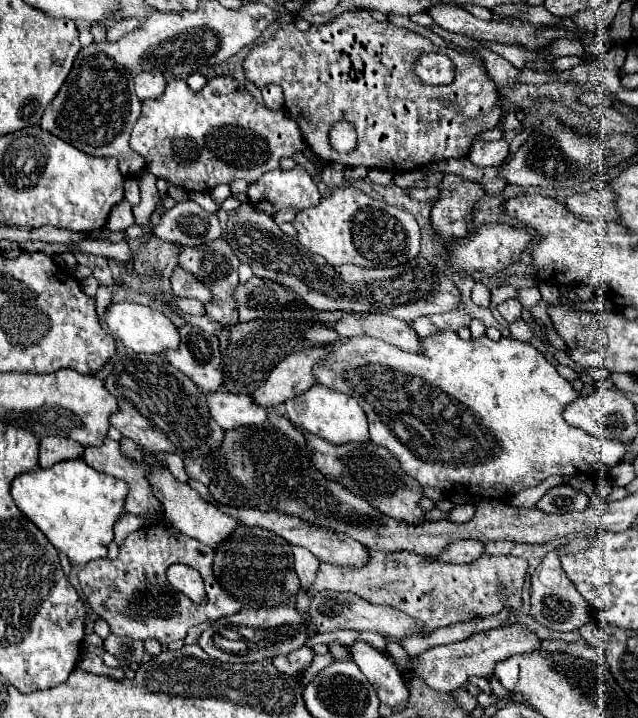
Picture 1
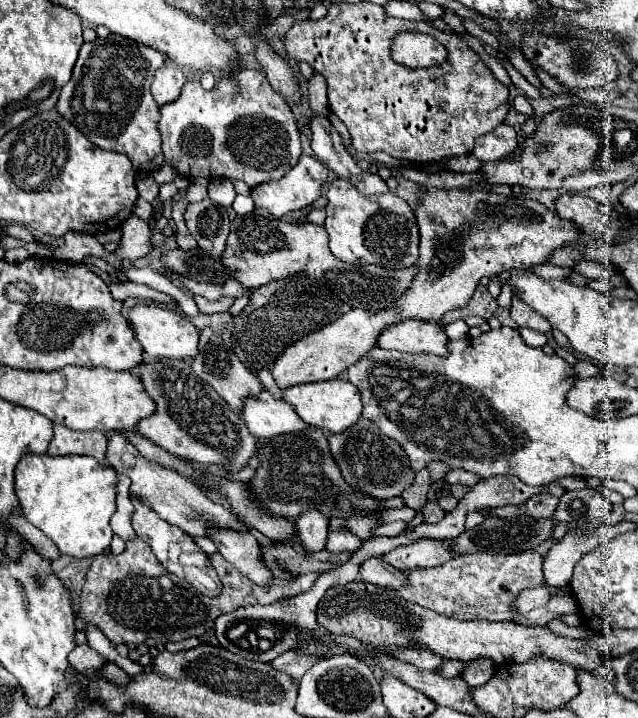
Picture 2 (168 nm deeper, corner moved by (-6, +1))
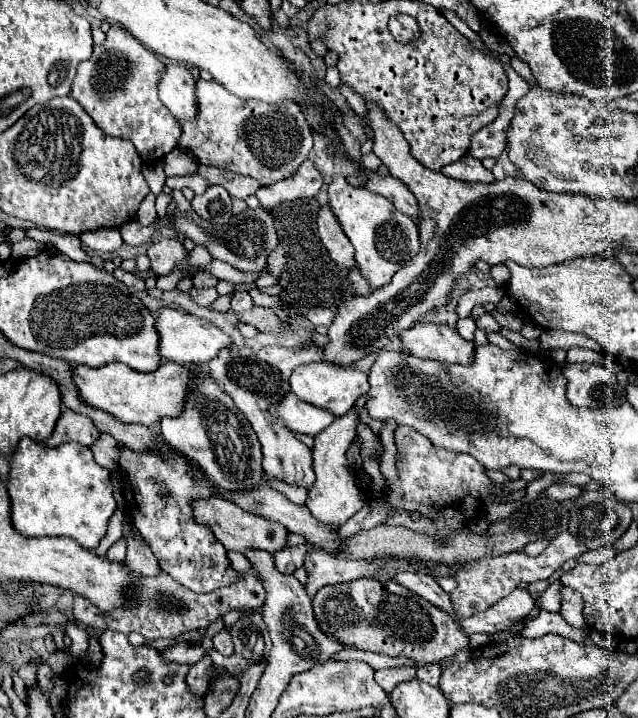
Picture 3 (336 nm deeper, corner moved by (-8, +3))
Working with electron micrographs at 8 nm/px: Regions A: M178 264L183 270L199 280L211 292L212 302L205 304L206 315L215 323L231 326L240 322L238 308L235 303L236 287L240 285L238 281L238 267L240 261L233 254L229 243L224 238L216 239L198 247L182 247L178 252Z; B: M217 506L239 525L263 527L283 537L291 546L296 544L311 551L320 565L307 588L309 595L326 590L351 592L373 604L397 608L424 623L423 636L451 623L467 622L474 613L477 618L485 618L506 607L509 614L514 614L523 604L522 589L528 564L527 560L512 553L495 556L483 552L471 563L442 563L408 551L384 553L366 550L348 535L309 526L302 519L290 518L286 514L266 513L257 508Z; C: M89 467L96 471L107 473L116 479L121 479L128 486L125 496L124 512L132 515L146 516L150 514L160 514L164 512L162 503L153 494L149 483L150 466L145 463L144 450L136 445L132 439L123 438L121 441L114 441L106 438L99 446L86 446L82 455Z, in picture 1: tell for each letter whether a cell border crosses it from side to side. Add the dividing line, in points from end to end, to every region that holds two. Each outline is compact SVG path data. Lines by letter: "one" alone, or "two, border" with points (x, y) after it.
A: one
B: two, border (368, 550), (370, 560), (363, 566), (350, 568), (333, 565), (330, 562), (320, 562)
C: two, border (120, 441), (121, 450), (126, 455), (137, 461), (144, 462)

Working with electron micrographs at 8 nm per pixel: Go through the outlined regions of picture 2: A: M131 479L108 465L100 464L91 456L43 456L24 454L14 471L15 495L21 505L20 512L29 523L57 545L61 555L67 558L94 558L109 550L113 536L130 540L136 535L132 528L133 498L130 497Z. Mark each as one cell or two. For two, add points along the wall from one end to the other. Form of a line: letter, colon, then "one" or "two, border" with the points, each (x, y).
A: two, border (117, 473), (115, 510), (109, 520), (109, 525), (114, 534)

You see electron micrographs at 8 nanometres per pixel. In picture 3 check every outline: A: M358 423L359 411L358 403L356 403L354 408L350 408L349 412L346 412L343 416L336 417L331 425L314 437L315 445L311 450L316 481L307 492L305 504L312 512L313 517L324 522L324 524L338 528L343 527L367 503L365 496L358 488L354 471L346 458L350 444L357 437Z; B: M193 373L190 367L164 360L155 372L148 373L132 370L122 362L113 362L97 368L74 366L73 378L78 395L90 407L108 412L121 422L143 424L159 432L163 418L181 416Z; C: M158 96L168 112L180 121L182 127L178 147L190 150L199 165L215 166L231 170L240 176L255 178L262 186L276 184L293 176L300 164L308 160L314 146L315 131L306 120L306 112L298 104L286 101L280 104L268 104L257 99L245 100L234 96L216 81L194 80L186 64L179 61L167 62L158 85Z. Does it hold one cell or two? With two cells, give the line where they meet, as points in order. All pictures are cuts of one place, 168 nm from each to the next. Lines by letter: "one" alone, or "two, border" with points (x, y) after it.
A: one
B: one
C: two, border (196, 81), (196, 117), (180, 121)

